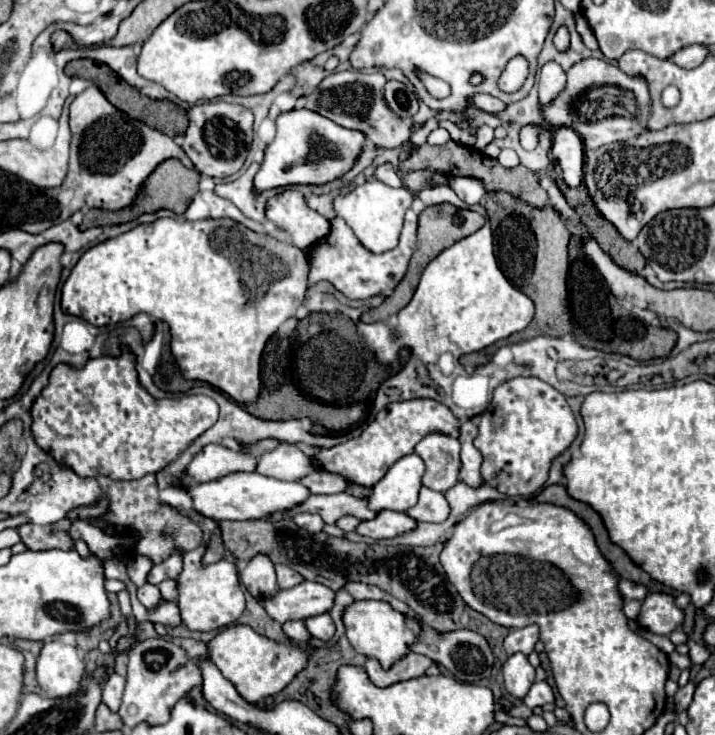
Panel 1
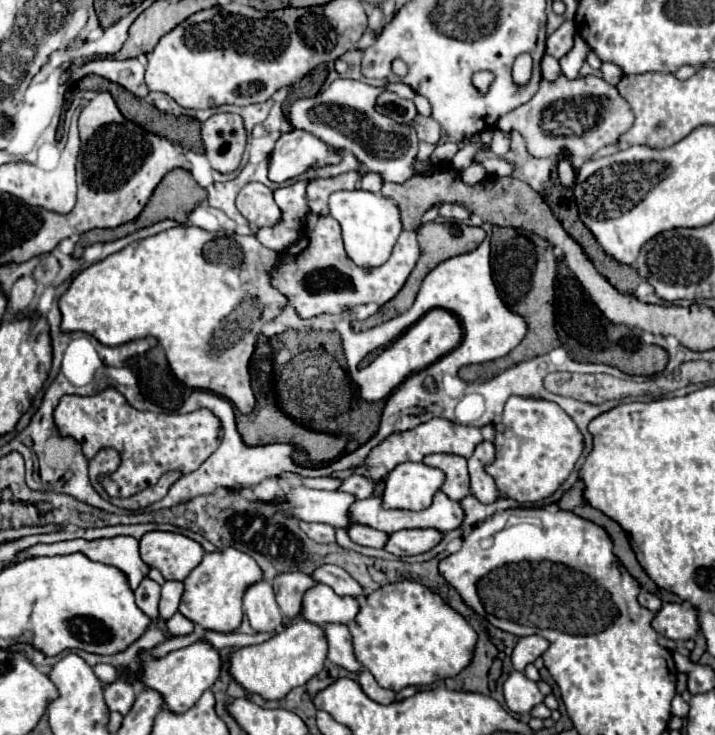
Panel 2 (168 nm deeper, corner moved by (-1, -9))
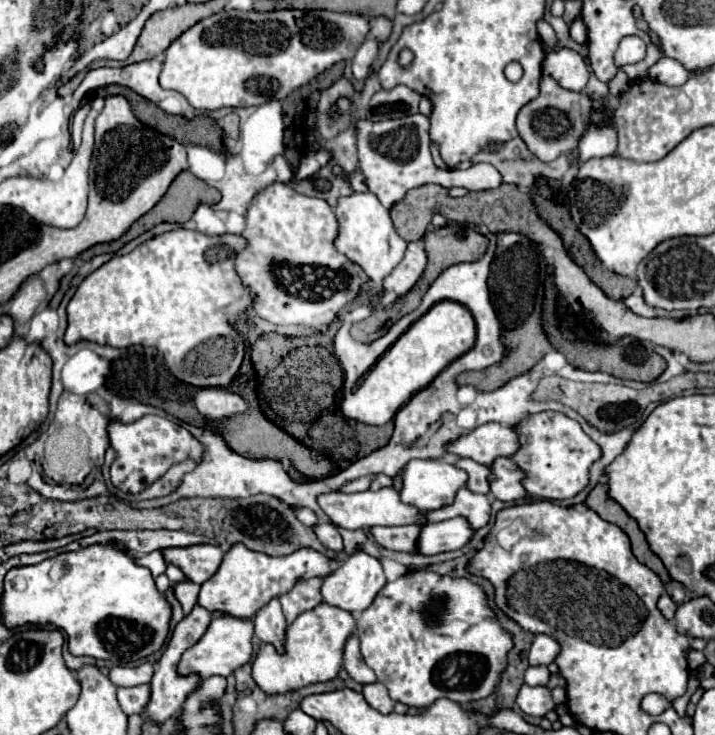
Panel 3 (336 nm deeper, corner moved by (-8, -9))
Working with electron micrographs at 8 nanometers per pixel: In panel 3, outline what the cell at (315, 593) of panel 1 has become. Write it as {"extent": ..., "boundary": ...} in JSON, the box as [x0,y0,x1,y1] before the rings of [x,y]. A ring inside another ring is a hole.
{"extent":[321,547,387,613],"boundary":[[[357,547],[343,563],[339,563],[339,567],[335,567],[325,579],[323,579],[323,587],[321,587],[321,595],[323,595],[323,601],[327,601],[329,605],[335,605],[335,607],[341,607],[345,611],[351,611],[351,613],[361,613],[365,611],[375,595],[379,593],[379,589],[387,583],[385,579],[385,573],[383,573],[383,567],[381,567],[381,561],[369,553],[365,553],[361,547]]]}

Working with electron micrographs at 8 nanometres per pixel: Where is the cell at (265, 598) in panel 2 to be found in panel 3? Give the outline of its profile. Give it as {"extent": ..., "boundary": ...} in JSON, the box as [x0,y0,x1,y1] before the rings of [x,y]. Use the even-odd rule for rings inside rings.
{"extent":[253,599,287,653],"boundary":[[[271,599],[265,607],[261,607],[257,611],[257,615],[253,617],[253,623],[255,623],[255,635],[263,643],[271,643],[279,653],[285,651],[285,627],[287,627],[287,623],[285,623],[279,599]]]}

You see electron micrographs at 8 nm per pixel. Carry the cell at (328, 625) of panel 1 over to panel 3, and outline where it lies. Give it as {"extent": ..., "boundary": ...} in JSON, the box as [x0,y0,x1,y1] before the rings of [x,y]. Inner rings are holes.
{"extent":[345,635,377,685],"boundary":[[[351,635],[347,645],[345,645],[345,671],[351,675],[351,679],[355,679],[361,685],[377,681],[375,673],[363,661],[363,655],[359,651],[359,639],[357,639],[357,635]]]}

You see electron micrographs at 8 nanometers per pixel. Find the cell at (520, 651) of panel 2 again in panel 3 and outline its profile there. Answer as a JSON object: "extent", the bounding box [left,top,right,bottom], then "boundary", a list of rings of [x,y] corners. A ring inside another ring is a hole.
{"extent":[529,635,561,665],"boundary":[[[537,635],[529,651],[529,665],[549,665],[551,661],[555,661],[559,651],[561,647],[557,639],[553,639],[551,635]]]}

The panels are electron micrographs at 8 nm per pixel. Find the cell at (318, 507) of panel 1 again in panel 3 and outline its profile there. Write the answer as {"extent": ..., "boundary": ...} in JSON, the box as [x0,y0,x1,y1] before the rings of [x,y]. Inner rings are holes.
{"extent":[425,487,491,529],"boundary":[[[463,487],[457,497],[455,497],[455,503],[449,505],[449,507],[443,507],[443,509],[437,509],[437,511],[429,511],[425,513],[429,523],[435,523],[435,521],[445,521],[445,519],[453,519],[453,517],[467,517],[471,527],[475,529],[481,529],[489,523],[489,515],[491,515],[491,501],[487,495],[479,495],[479,493],[473,493],[469,491],[467,487]]]}

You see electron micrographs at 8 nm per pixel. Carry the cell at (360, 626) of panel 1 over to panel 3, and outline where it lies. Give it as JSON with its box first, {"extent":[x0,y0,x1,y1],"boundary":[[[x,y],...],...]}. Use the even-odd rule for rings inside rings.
{"extent":[355,569,513,709],"boundary":[[[427,569],[411,571],[385,583],[375,595],[373,605],[357,617],[355,633],[361,641],[365,663],[389,689],[391,699],[417,709],[427,709],[443,697],[459,705],[489,697],[501,681],[501,671],[505,671],[507,655],[513,649],[513,635],[501,627],[481,585],[471,583],[465,577],[455,579]]]}

